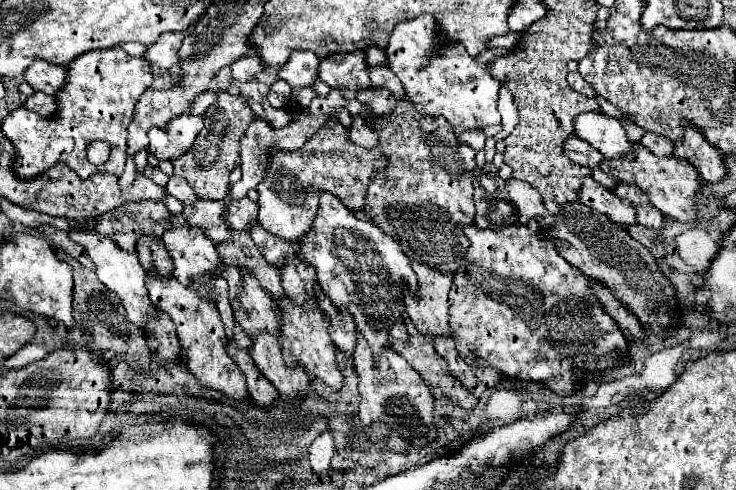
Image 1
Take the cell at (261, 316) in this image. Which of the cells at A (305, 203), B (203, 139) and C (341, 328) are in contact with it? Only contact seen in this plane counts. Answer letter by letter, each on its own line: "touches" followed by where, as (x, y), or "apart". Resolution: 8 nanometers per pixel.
A: apart
B: apart
C: apart

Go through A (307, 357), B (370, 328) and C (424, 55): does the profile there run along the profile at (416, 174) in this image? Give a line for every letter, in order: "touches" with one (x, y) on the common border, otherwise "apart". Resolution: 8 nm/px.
A: apart
B: touches (392, 238)
C: touches (431, 116)

